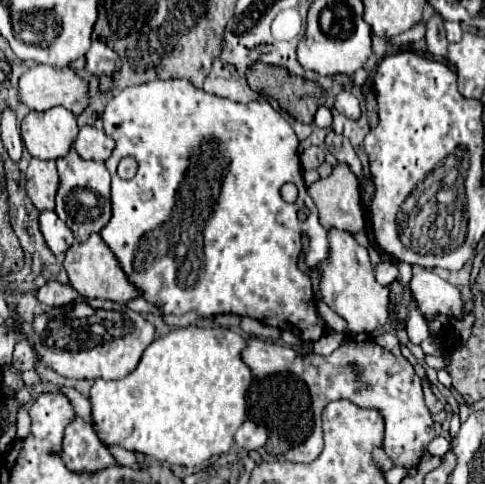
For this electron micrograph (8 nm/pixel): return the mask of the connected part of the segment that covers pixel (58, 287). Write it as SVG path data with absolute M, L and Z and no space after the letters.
M52 279L44 287L38 289L36 297L40 303L44 303L48 307L60 307L60 305L72 303L78 297L78 293L70 285L64 285L64 283L58 283Z

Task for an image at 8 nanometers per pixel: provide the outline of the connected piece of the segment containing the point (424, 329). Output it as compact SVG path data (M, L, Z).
M412 297L412 301L410 301L410 319L408 319L408 323L406 323L406 331L408 331L410 341L416 343L416 345L420 345L420 343L430 335L428 325L426 325L424 317L420 315L418 303L414 301L414 297Z

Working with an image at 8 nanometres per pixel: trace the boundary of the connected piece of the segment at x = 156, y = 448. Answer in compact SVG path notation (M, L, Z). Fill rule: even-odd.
M188 325L174 329L164 337L154 339L138 367L124 379L96 379L90 391L94 431L104 445L120 445L128 451L140 451L168 465L194 467L214 455L226 453L234 443L236 429L246 419L246 391L252 383L252 371L242 361L240 353L246 339L226 327L196 327Z

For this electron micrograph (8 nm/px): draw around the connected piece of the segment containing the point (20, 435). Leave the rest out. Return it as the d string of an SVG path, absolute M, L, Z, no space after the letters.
M22 406L21 408L19 408L16 416L17 431L15 440L26 438L30 433L30 425L31 425L30 416Z

